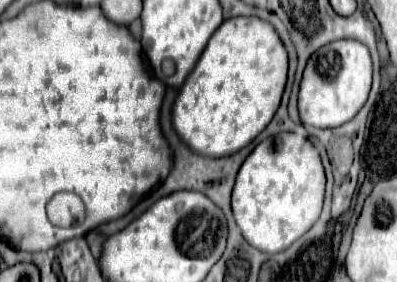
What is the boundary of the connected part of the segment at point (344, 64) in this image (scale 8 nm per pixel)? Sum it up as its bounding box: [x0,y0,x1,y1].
[299,39,373,127]

